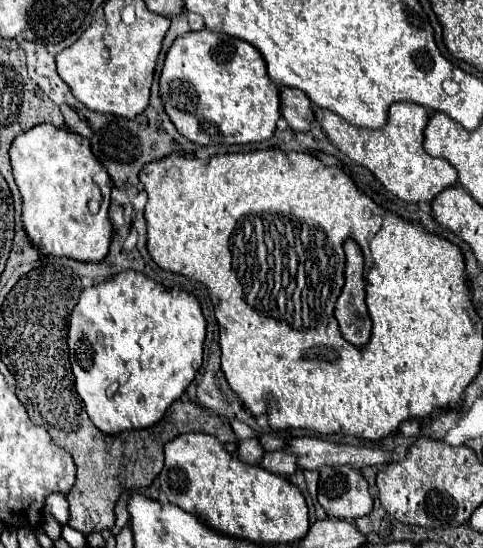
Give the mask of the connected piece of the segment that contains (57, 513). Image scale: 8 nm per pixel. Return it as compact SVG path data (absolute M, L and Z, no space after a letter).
M61 493L47 495L47 499L45 499L45 511L51 513L61 525L65 525L67 519L69 519L69 503L67 503L65 495L61 495Z

